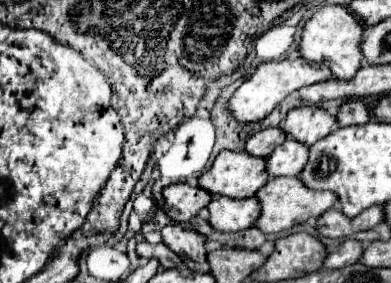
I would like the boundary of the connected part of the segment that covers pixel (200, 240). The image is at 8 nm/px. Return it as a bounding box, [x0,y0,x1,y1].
[160,224,206,264]

